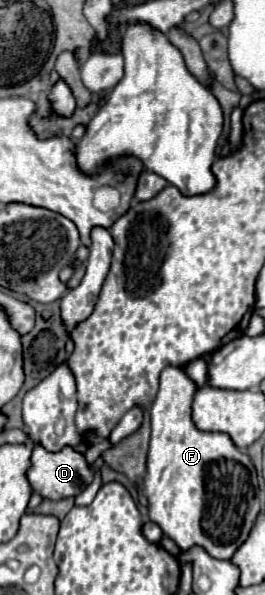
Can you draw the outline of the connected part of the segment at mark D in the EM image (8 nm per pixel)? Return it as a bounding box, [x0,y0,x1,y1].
[27,444,95,500]

